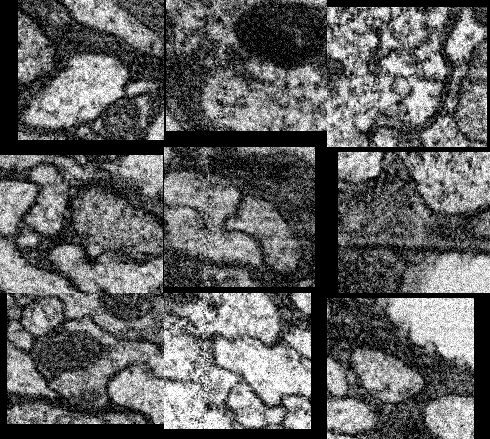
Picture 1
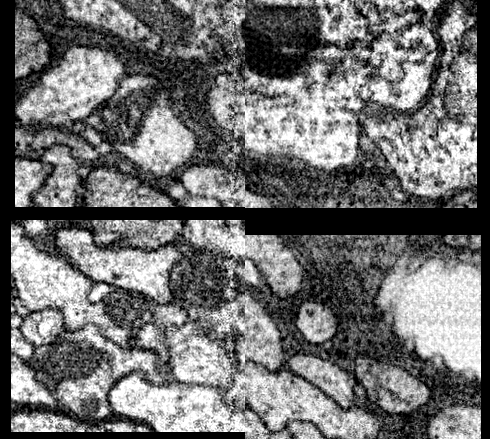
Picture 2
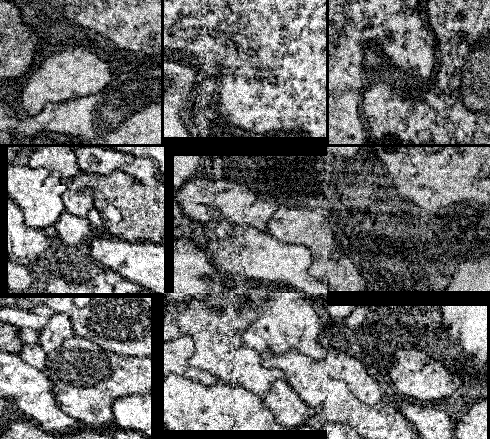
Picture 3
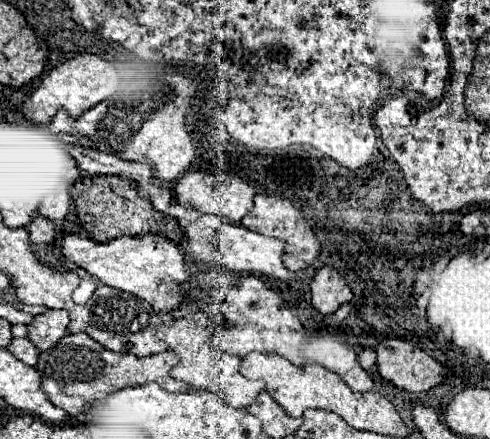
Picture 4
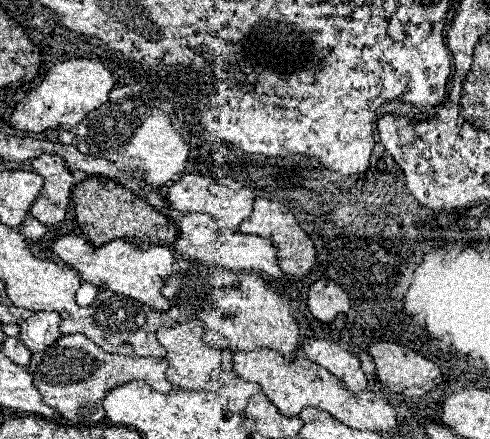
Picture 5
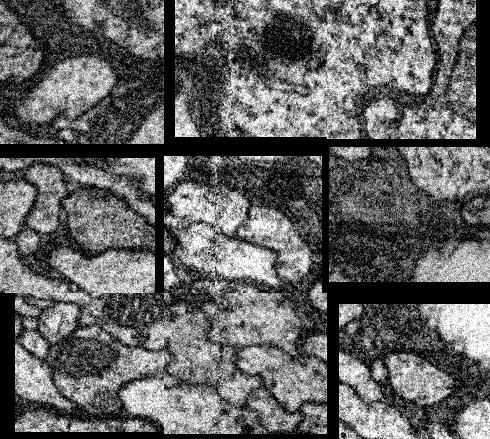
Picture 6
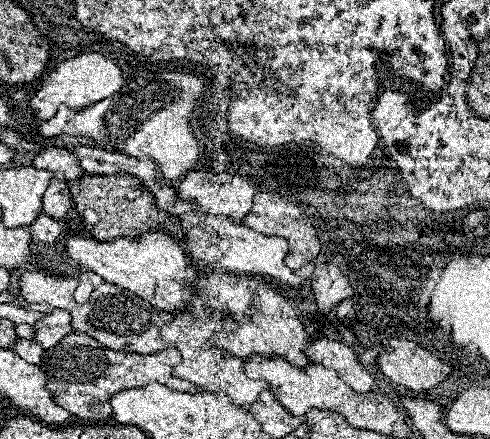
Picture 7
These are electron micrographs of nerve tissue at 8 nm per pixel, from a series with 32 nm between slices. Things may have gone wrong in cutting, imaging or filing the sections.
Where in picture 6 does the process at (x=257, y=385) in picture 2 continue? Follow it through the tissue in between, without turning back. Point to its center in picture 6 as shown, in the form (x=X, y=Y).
(x=292, y=381)

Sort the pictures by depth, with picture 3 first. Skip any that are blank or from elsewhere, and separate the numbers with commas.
3, 7, 4, 6, 5, 1, 2

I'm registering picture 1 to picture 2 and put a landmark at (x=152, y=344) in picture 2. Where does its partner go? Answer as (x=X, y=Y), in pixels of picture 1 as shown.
(x=149, y=335)

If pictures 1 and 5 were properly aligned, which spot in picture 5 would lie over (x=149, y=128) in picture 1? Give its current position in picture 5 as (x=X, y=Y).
(x=132, y=135)

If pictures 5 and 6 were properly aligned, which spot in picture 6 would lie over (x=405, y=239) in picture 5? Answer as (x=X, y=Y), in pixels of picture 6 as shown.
(x=407, y=228)

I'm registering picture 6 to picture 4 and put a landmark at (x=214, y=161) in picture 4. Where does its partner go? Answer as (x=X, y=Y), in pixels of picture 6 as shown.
(x=209, y=170)

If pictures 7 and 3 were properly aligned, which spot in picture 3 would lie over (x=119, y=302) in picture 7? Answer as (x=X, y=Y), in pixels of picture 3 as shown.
(x=119, y=307)

